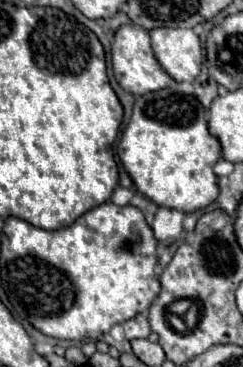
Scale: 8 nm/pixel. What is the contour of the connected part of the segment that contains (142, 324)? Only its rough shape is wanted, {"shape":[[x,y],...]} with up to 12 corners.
{"shape":[[143,314],[123,322],[127,340],[147,338],[151,328]]}

